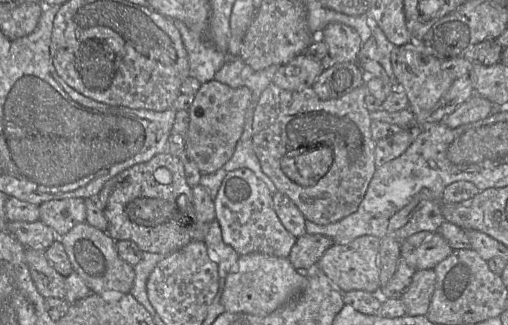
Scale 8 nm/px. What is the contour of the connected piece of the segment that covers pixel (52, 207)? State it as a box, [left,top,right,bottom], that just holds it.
[39,198,87,237]

